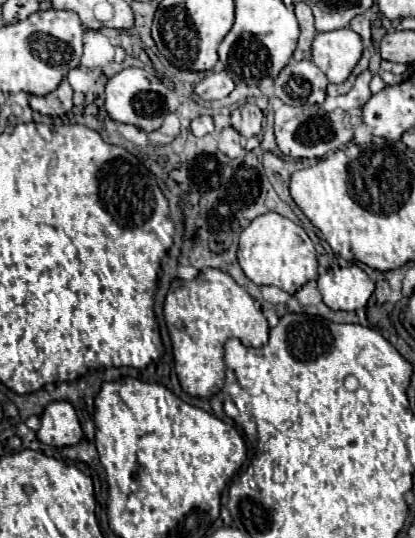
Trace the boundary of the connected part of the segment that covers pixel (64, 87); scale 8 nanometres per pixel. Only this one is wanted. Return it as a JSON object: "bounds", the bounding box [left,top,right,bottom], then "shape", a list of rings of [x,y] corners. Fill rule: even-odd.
{"bounds":[29,80,73,116],"shape":[[[63,80],[59,84],[59,88],[43,98],[39,96],[29,96],[29,106],[39,112],[39,114],[47,114],[47,116],[59,116],[59,114],[67,114],[73,108],[73,90],[69,86],[67,80]]]}

